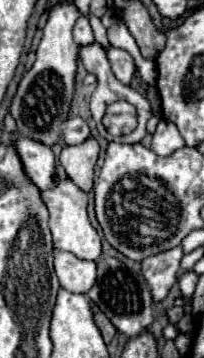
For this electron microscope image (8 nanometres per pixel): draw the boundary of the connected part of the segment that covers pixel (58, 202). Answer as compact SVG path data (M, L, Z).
M55 172L53 182L53 188L41 192L41 200L49 210L49 228L53 234L55 248L67 250L83 260L97 260L101 256L101 238L87 216L87 192L83 192L69 176L61 176L59 172Z

